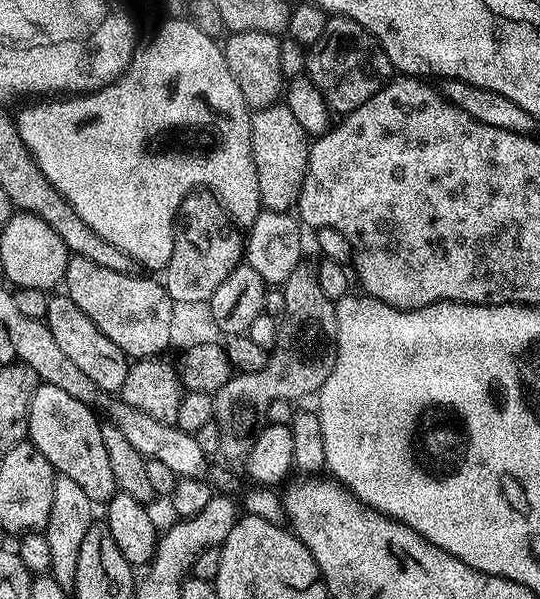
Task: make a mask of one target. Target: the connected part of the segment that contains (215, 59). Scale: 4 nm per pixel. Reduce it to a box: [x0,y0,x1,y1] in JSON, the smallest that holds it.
[16,18,263,273]

